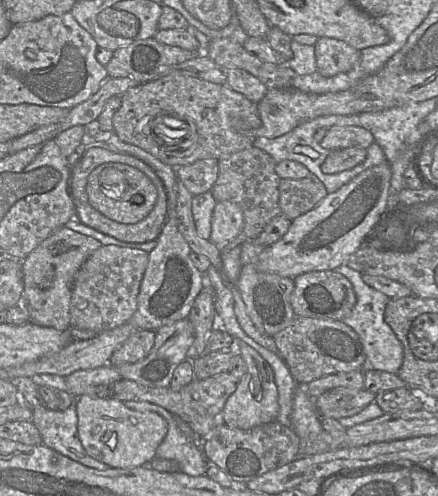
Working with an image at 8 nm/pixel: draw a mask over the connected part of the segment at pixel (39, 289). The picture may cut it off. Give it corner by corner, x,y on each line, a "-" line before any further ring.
64,225
22,260
24,284
22,306
26,309
30,322
60,331
71,328
70,302
75,277
88,257
101,246
102,243
97,239
71,230

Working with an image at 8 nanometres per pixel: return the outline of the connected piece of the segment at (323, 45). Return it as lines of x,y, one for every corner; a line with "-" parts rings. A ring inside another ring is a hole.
320,37
315,45
317,72
330,78
356,67
361,51
334,38

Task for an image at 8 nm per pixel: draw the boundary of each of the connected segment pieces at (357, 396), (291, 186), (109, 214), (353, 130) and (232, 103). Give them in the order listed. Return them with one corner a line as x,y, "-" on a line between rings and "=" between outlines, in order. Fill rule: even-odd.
338,387
328,390
316,399
320,415
339,420
358,414
370,403
375,402
376,394
365,389
=
311,173
302,179
281,179
279,195
281,214
294,220
315,208
328,192
318,177
=
106,162
89,175
86,191
90,205
107,218
123,224
136,224
153,210
158,191
150,178
135,167
119,162
=
331,126
319,144
329,151
335,151
346,148
367,149
374,142
372,133
365,128
357,126
=
168,73
154,80
129,88
121,95
122,104
113,116
113,131
119,139
133,144
175,169
190,165
198,160
206,158
223,159
233,153
253,146
254,139
244,135
239,130
256,130
261,126
257,104
250,101
244,95
234,91
227,84
215,84
185,73
-
161,115
167,115
181,119
190,126
190,135
186,141
192,140
192,146
183,151
167,151
160,147
150,133
152,119

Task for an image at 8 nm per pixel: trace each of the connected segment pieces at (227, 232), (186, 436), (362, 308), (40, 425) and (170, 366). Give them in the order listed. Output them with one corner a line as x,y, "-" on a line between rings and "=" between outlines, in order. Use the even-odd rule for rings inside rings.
218,201
213,211
210,240
219,249
236,238
244,225
242,208
231,201
=
130,400
123,403
132,410
158,413
166,420
167,434
158,446
155,457
176,461
179,472
191,477
205,475
209,463
203,454
202,446
192,433
181,430
178,419
172,413
146,401
=
342,264
334,271
342,274
353,285
356,294
356,304
351,314
342,322
351,327
359,336
366,359
362,367
362,372
370,370
385,371
397,374
404,357
403,346
392,328
385,322
384,313
390,298
380,291
368,286
362,279
362,274
345,264
=
73,397
72,404
64,411
56,411
47,408
45,405
32,408
32,423
39,430
42,437
42,444
54,449
60,454
83,464
89,468
97,470
107,470
110,468
107,464
97,461
89,456
84,449
77,430
78,416
76,411
76,403
78,397
=
188,318
159,328
155,334
155,343
143,360
117,366
116,369
122,379
133,380
138,384
150,388
169,387
176,367
187,359
187,351
195,339
194,328

